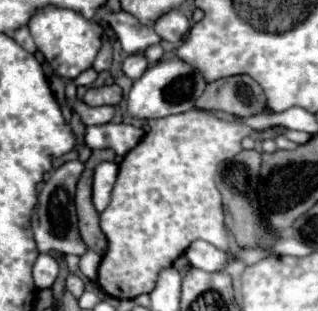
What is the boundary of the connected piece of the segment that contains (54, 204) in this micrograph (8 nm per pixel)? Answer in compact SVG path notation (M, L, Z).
M79 160L65 162L63 166L59 166L53 172L53 176L45 182L45 186L39 194L39 202L37 202L37 206L33 210L33 218L31 218L31 228L33 228L35 242L37 242L37 248L41 254L55 250L61 254L83 256L87 252L87 246L81 240L79 230L77 230L77 214L75 214L75 202L73 202L75 186L77 186L81 172L83 172L83 162L79 162Z

